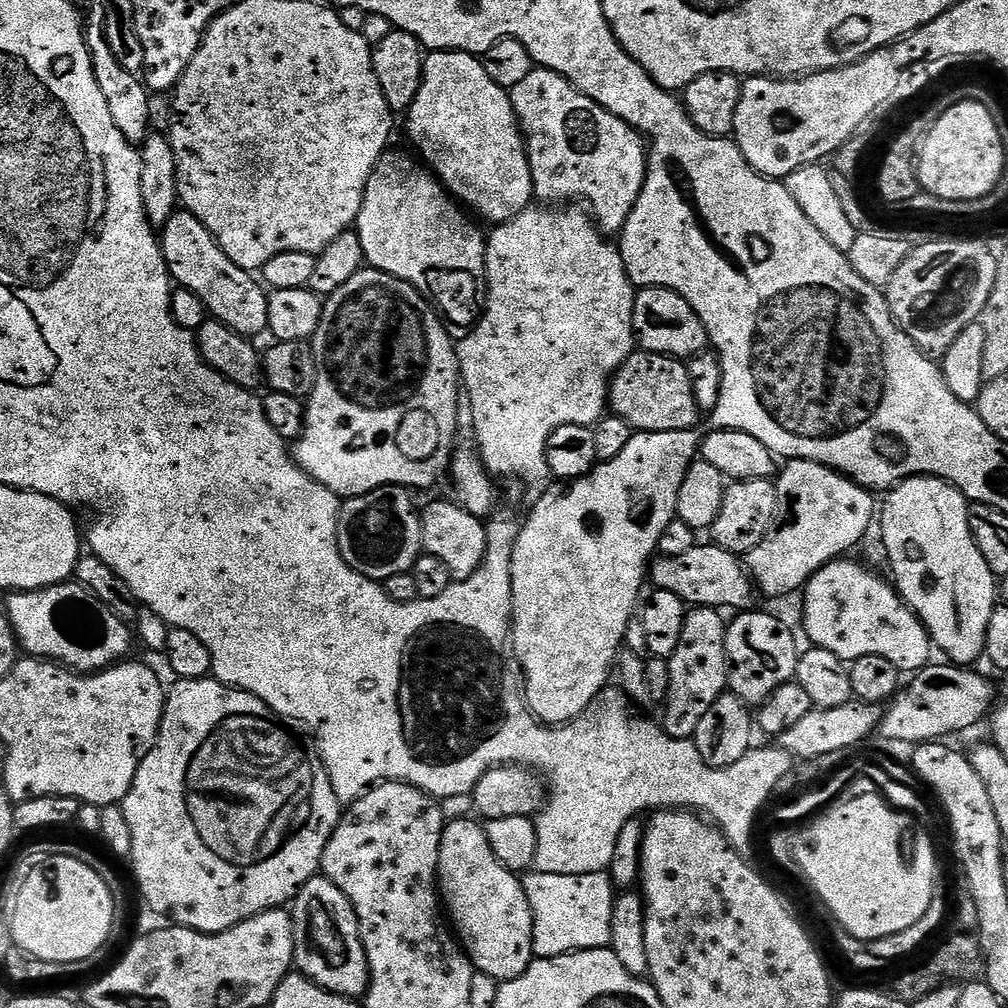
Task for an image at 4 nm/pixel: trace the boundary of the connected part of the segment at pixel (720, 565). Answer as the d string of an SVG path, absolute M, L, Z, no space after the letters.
M711 542L701 543L699 546L686 550L686 554L681 556L666 556L657 559L650 568L650 580L659 590L670 590L670 594L678 594L685 604L689 606L699 606L702 608L714 608L725 610L724 608L736 608L732 610L748 610L753 607L752 604L758 597L758 589L752 582L751 576L745 561L733 552L727 552Z

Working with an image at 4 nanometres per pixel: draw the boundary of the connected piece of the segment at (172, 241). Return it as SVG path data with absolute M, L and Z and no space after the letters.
M177 210L170 222L164 224L159 241L168 275L179 287L202 298L211 319L221 320L230 326L230 330L249 338L256 338L259 332L268 332L268 292L265 285L253 273L234 266L210 230L206 230L194 214Z

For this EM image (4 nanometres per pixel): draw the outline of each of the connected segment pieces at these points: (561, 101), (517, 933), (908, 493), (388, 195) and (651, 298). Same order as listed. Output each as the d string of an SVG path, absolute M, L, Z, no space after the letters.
M532 67L522 82L510 89L510 95L516 121L524 133L535 199L540 202L583 202L598 221L601 232L619 234L626 226L626 218L630 218L630 210L634 210L642 194L648 173L649 153L646 151L645 137L549 68Z
M452 819L445 823L440 847L438 887L443 907L458 933L464 951L472 961L472 967L477 972L490 974L490 978L503 982L518 978L518 974L522 974L531 966L534 959L532 954L534 918L530 910L530 902L524 893L521 877L509 870L494 854L483 823L475 824L472 820Z
M912 476L896 485L887 496L888 501L882 504L878 516L878 528L880 524L880 536L884 539L884 552L892 567L891 579L896 591L928 628L933 645L939 651L941 648L951 663L957 666L975 665L975 660L984 656L990 614L994 614L998 603L998 578L990 570L986 558L982 558L982 550L978 550L978 542L970 530L968 497L957 490L955 484L939 480L936 476Z
M395 150L384 153L374 174L370 174L362 210L354 228L360 233L365 261L371 267L410 282L447 321L450 335L463 338L480 321L488 304L488 242L485 233L480 233L481 225L457 203L452 193L440 183L436 173L415 155L412 156Z
M641 288L634 302L632 325L636 331L636 343L643 351L657 352L663 356L674 356L687 361L709 347L708 331L698 314L674 290L665 288Z

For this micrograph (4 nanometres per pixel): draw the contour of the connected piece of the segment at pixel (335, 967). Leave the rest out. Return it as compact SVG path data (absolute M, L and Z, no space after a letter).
M323 874L312 877L300 888L295 898L296 964L308 979L328 992L349 998L360 998L372 983L372 970L364 949L358 914L338 886Z

